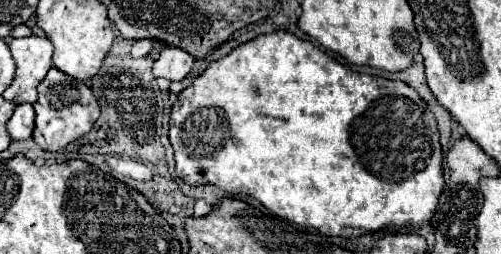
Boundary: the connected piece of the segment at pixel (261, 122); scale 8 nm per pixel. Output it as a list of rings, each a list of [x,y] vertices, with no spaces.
[[[275,31],[271,35],[259,35],[257,39],[251,39],[239,47],[235,47],[229,55],[221,57],[219,61],[211,63],[199,77],[193,79],[193,83],[183,89],[171,107],[171,121],[169,121],[169,139],[175,149],[175,161],[177,161],[177,175],[187,185],[215,185],[223,189],[225,193],[241,193],[255,197],[261,201],[273,215],[289,219],[303,227],[315,227],[323,235],[335,235],[335,237],[359,237],[369,231],[379,231],[385,227],[417,227],[427,223],[433,217],[433,211],[437,207],[439,195],[443,193],[445,181],[443,181],[443,151],[439,145],[439,131],[433,113],[429,111],[427,103],[417,95],[415,89],[407,87],[401,81],[389,81],[379,79],[373,75],[363,75],[347,69],[345,65],[333,61],[327,53],[317,49],[309,41],[301,41],[293,33],[287,31]]]

